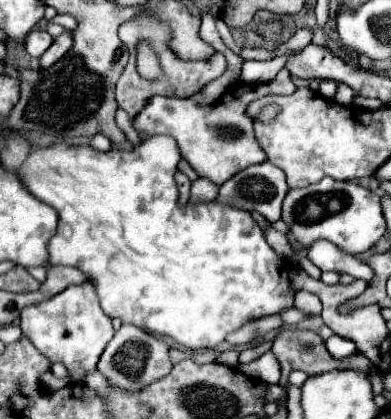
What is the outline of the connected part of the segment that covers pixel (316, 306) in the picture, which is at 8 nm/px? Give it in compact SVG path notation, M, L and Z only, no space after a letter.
M306 290L296 292L294 306L296 306L296 308L302 308L302 310L308 312L308 314L320 314L320 312L322 312L322 304L320 304L318 296L314 296L312 292L306 292Z

